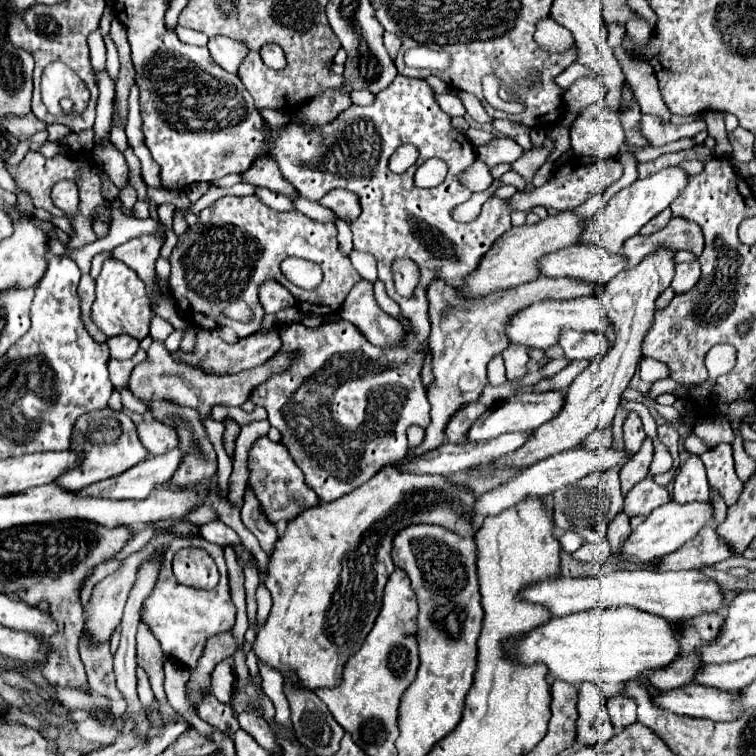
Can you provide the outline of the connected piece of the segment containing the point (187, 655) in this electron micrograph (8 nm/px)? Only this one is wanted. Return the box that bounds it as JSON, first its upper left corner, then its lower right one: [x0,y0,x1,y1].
[141,536,235,670]

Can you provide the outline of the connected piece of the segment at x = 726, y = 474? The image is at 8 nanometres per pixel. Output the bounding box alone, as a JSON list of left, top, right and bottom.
[701,444,741,506]

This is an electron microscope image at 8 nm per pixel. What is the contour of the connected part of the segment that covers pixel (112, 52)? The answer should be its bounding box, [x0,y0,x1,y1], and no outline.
[105,36,119,82]

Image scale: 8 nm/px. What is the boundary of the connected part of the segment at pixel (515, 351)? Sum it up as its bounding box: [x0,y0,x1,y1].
[501,344,529,382]

